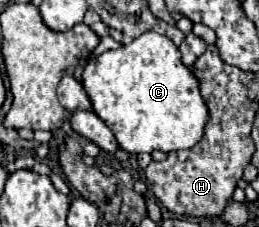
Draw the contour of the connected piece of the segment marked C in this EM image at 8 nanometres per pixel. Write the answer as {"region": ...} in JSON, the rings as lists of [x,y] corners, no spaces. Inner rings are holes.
{"region":[[[145,32],[133,42],[119,46],[117,50],[109,50],[101,56],[91,58],[83,70],[81,82],[93,104],[93,112],[111,128],[117,144],[129,154],[193,148],[203,138],[203,126],[209,118],[209,112],[199,94],[199,82],[193,72],[183,66],[179,48],[167,36],[161,36],[157,32]]]}

